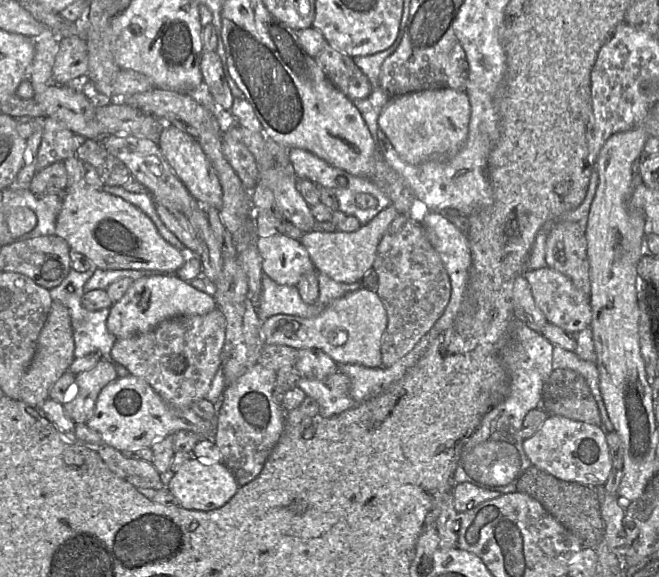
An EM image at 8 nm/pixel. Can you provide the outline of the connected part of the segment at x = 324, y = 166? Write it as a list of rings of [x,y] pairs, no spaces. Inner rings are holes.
[[[297,147],[290,148],[289,159],[298,179],[309,179],[315,185],[322,185],[330,189],[338,201],[339,210],[355,216],[361,225],[365,225],[370,222],[380,211],[391,204],[387,194],[383,192],[370,178],[355,176],[345,170],[334,167],[310,151]],[[362,193],[373,195],[377,199],[376,205],[370,208],[360,208],[356,204],[355,198],[357,194]]]

